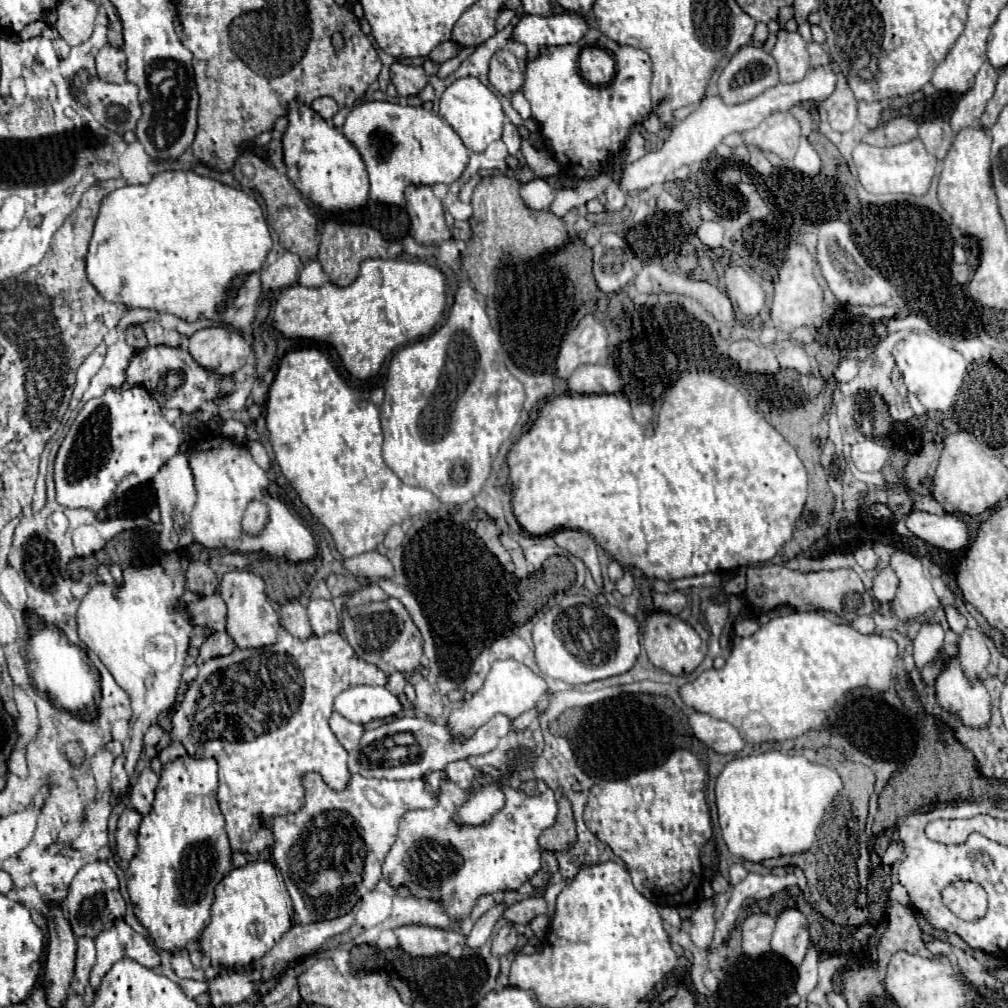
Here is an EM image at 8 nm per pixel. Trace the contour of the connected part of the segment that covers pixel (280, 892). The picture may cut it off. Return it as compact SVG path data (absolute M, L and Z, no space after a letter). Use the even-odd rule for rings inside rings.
M271 860L249 862L245 868L231 870L215 888L211 924L203 930L201 952L215 964L247 966L261 960L279 938L291 928L291 896L283 884L279 868Z

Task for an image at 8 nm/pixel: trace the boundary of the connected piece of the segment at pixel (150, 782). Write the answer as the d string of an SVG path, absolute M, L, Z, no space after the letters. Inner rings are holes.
M145 768L137 782L133 784L131 788L131 806L141 812L141 814L147 814L151 810L151 802L153 802L153 796L155 796L155 788L157 788L157 774L151 770L151 768Z

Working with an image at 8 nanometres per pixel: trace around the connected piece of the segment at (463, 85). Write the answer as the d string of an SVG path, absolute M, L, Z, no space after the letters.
M465 76L455 80L451 86L445 88L439 100L439 114L451 124L451 128L461 136L463 144L473 152L483 152L491 142L501 138L505 112L491 88L479 82L479 78Z

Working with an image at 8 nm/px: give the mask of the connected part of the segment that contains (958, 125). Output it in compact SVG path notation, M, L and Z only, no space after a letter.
M985 62L981 66L981 70L977 72L975 84L971 86L969 92L965 92L951 116L951 128L953 132L959 132L961 128L967 126L975 126L979 122L979 116L985 112L985 106L989 102L989 98L995 92L995 84L997 84L997 70Z

